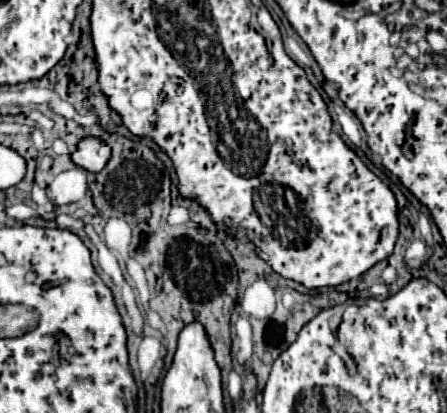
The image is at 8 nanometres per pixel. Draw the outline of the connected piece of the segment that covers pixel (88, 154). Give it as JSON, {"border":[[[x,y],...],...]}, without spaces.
{"border":[[[87,136],[79,140],[77,150],[71,154],[71,160],[77,166],[85,168],[87,172],[101,172],[109,158],[111,158],[109,144],[105,144],[105,140],[97,136]]]}

